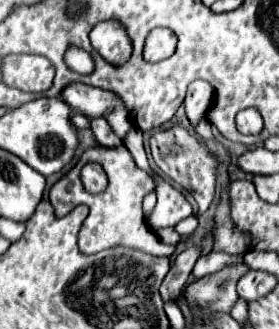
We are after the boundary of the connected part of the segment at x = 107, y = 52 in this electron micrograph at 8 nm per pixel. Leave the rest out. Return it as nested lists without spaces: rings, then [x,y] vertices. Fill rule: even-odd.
[[[102,21],[102,23],[98,23],[90,31],[89,38],[92,47],[106,61],[110,61],[114,65],[122,65],[130,57],[130,53],[132,53],[132,45],[128,41],[128,33],[126,33],[124,25],[116,23],[116,21]],[[104,35],[108,35],[108,37],[104,37]]]

